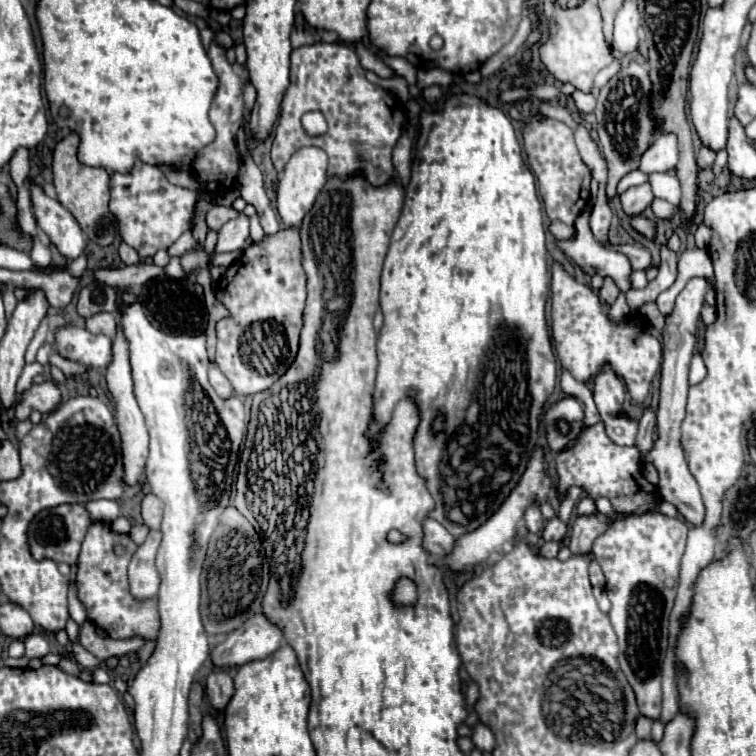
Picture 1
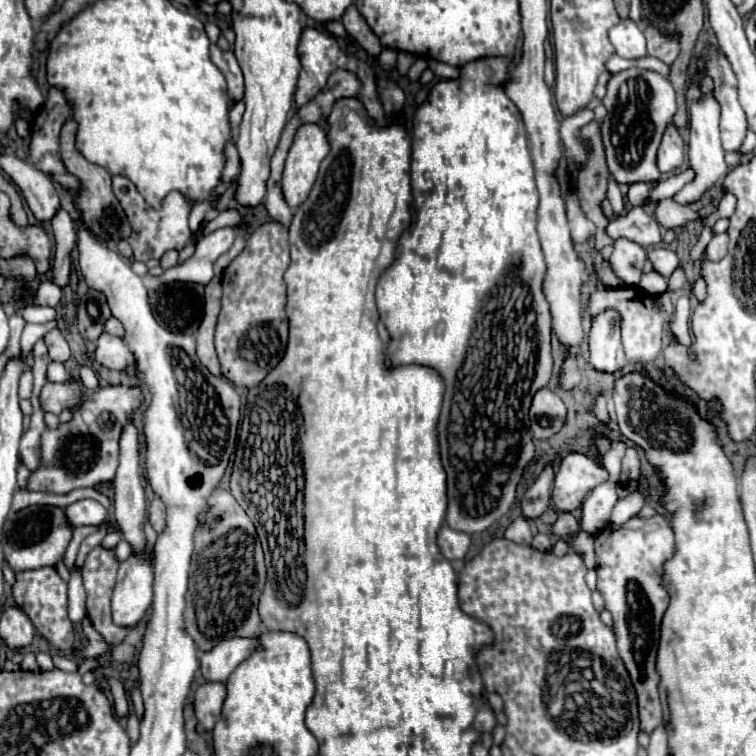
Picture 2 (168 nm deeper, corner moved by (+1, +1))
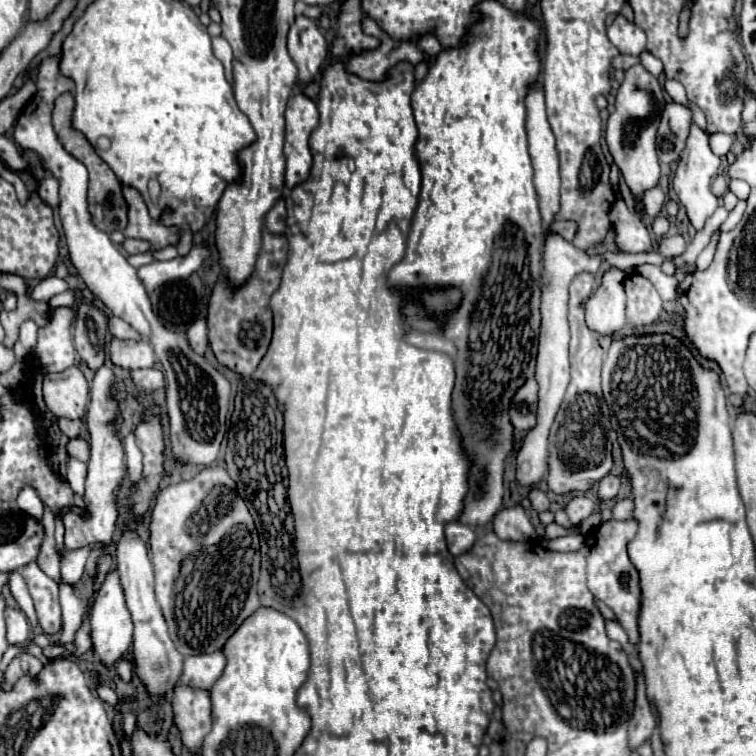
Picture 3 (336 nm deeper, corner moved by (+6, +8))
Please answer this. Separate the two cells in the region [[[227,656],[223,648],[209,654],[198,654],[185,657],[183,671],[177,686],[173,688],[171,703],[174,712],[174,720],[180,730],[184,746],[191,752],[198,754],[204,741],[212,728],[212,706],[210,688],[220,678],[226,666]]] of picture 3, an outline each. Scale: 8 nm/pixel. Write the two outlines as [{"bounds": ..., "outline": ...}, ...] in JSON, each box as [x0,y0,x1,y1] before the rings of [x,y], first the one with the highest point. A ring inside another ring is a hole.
[{"bounds":[179,648,227,691],"outline":[[[223,648],[209,654],[185,657],[179,684],[191,685],[210,691],[212,685],[224,672],[226,662],[227,656],[224,655]]]},{"bounds":[170,683,213,754],"outline":[[[177,683],[177,686],[173,688],[172,694],[170,700],[174,712],[173,722],[176,723],[180,730],[184,746],[190,749],[191,752],[198,754],[204,737],[209,734],[213,724],[210,691]]]}]

